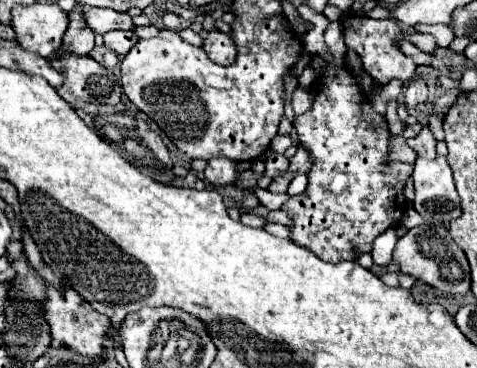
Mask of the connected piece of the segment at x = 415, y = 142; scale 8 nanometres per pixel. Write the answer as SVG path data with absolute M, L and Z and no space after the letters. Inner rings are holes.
M423 127L417 137L413 137L413 139L407 141L407 145L409 145L419 157L427 157L427 159L435 159L435 157L437 157L437 153L435 153L437 141L435 141L433 133L429 131L429 127Z

